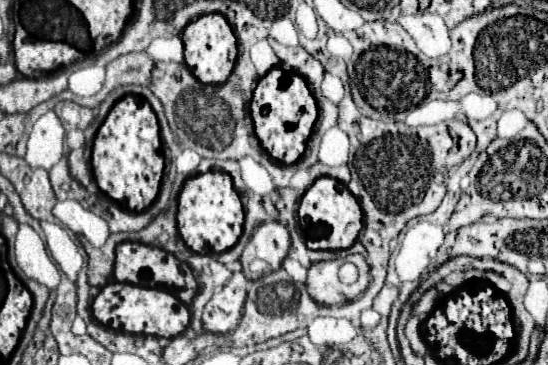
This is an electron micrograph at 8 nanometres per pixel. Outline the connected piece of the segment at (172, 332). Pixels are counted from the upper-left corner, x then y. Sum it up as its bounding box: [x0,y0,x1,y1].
[93,282,189,338]

